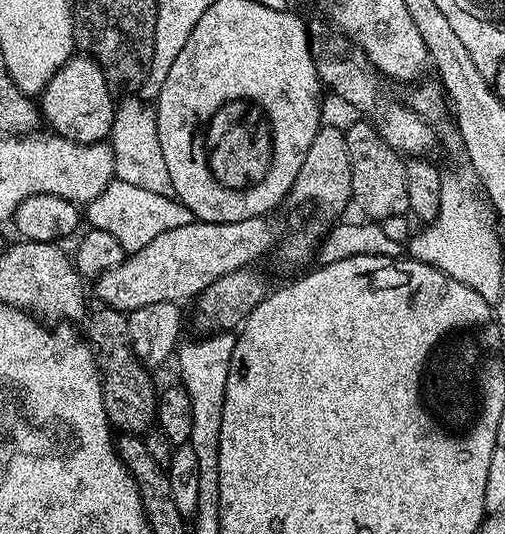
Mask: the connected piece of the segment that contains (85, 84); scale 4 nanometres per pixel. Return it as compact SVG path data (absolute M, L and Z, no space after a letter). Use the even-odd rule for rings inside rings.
M92 57L67 60L51 77L39 96L39 111L56 134L72 143L100 143L110 138L115 99L110 94L103 68Z

